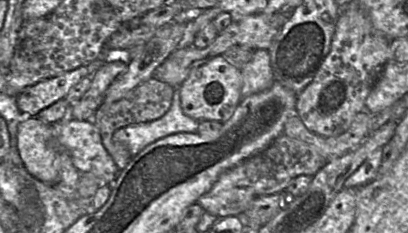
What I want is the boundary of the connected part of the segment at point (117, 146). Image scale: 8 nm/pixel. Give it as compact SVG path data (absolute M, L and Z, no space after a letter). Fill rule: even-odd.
M152 77L128 92L122 99L112 103L105 102L100 105L93 117L93 123L99 130L105 149L120 170L123 170L128 165L133 156L125 145L114 140L114 132L128 125L150 122L161 118L171 107L173 93L174 87L156 77Z

